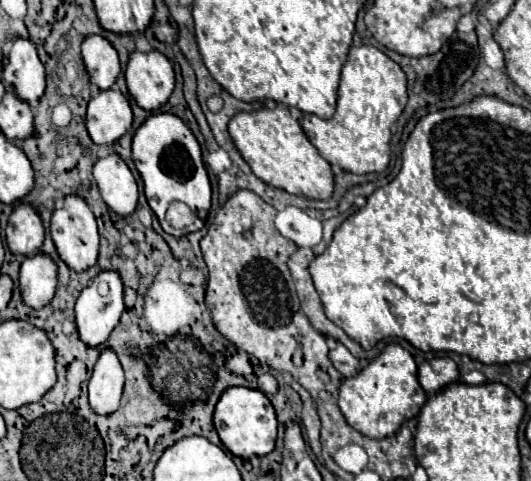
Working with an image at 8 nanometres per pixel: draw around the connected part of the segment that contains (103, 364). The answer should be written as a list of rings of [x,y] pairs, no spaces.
[[[104,350],[88,382],[90,408],[98,416],[114,414],[120,406],[122,386],[124,386],[124,370],[116,354],[112,350]]]

